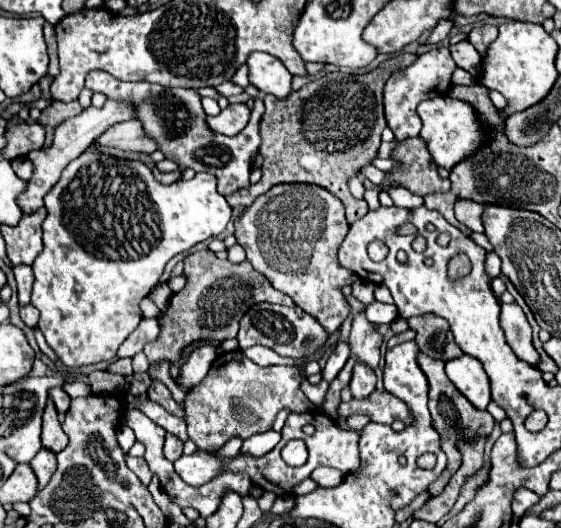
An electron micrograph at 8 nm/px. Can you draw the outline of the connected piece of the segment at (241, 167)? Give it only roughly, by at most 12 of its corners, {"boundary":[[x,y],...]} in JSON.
{"boundary":[[91,71],[85,87],[135,101],[135,117],[179,169],[219,193],[249,187],[265,105],[241,133],[207,129],[195,89],[125,83]]}

